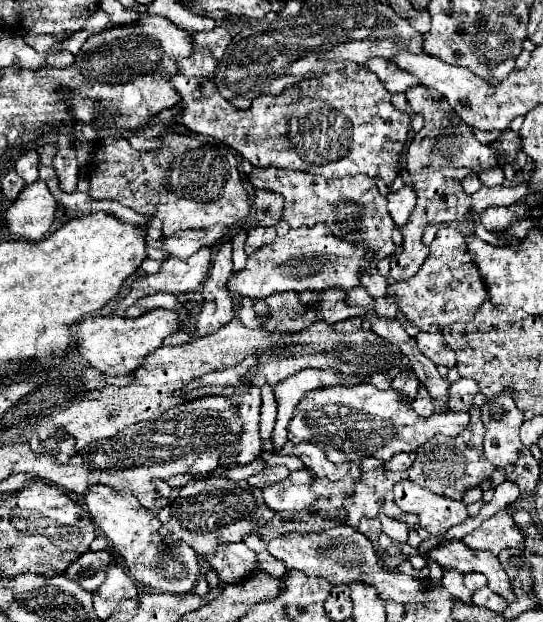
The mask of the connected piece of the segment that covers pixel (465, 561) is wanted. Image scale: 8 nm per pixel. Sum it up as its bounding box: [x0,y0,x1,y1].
[426,540,514,602]

